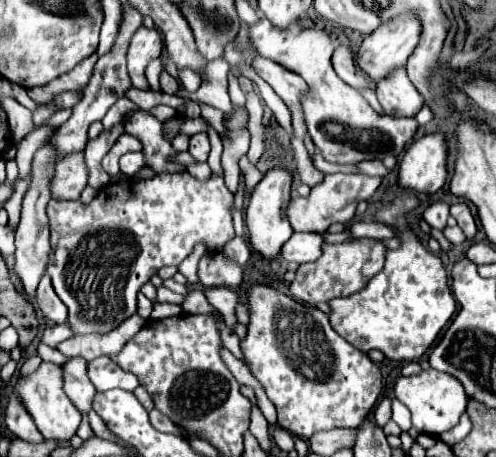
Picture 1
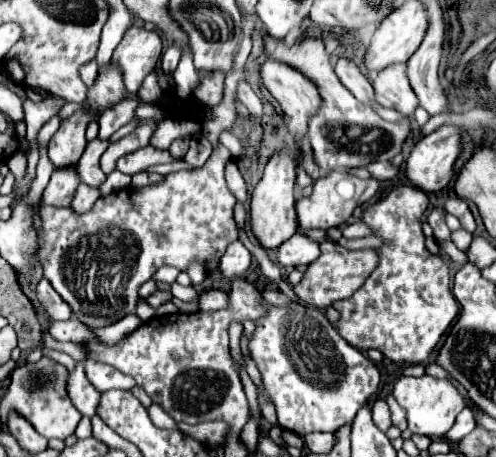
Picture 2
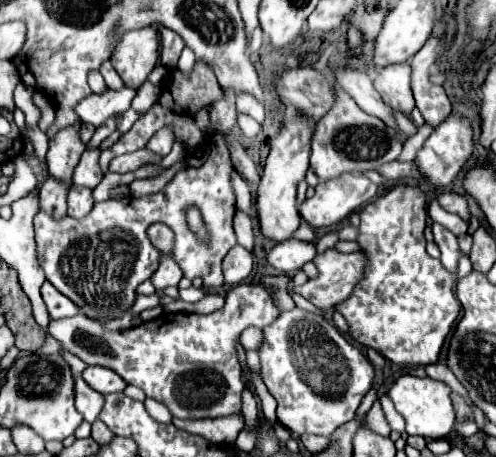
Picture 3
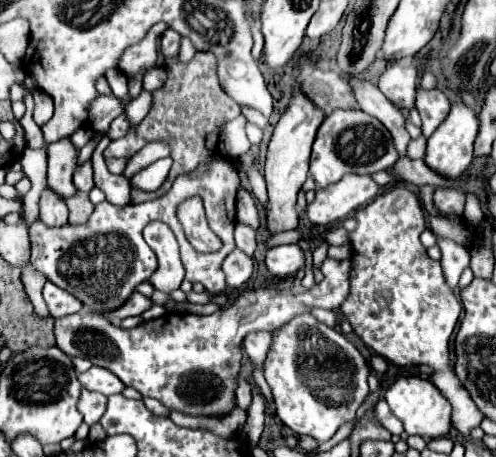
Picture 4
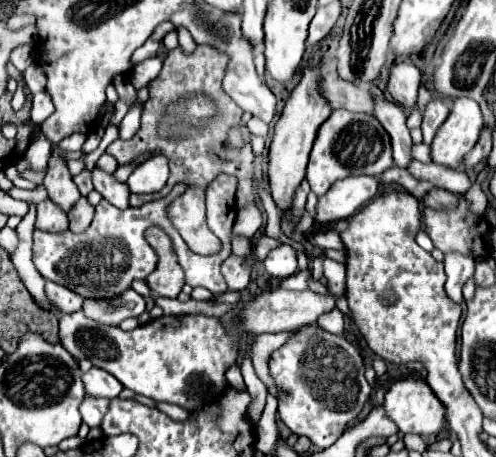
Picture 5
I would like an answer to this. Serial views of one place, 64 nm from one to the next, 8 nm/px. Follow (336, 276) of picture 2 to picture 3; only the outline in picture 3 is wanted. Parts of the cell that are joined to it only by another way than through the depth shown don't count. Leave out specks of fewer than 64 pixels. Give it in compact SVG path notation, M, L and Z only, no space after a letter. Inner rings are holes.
M326 250L324 254L316 256L316 268L320 274L316 280L310 280L310 294L308 284L296 286L294 292L302 294L318 308L330 310L352 294L356 282L362 276L364 264L366 260L362 252L340 254L336 250Z

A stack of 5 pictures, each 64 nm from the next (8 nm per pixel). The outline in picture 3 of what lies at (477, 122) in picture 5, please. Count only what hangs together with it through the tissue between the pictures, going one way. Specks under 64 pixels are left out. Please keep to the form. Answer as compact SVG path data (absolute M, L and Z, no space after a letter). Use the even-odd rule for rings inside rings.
M452 112L424 142L422 150L416 156L416 162L420 164L422 172L428 176L428 182L432 186L446 186L458 176L458 172L464 168L464 164L472 158L472 152L474 152L472 120L460 112Z

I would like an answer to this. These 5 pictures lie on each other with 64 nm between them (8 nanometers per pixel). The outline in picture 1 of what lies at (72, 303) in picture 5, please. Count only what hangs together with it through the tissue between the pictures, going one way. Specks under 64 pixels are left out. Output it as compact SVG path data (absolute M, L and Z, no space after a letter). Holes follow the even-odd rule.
M44 274L40 284L38 284L38 290L36 290L36 302L38 306L42 308L44 316L48 320L52 320L54 324L60 324L60 322L66 322L68 320L68 308L64 306L64 302L56 296L48 276Z

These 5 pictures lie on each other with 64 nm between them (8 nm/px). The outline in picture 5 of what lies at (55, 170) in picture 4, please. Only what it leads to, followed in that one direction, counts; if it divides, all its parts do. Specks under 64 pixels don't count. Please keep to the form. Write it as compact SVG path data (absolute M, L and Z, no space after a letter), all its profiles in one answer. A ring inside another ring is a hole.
M56 152L50 158L48 164L48 174L44 178L44 186L48 190L50 200L64 212L70 212L72 206L80 200L80 192L76 188L76 184L72 182L72 176L64 164L64 160L60 158L60 152Z

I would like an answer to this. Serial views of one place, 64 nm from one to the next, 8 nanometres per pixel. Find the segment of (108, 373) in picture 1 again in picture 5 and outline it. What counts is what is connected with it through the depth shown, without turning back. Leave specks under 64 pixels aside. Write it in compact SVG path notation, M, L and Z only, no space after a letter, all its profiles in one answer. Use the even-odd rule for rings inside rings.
M90 368L84 376L82 376L84 388L88 396L96 396L96 398L116 398L122 392L122 384L108 372L100 370L100 368Z

